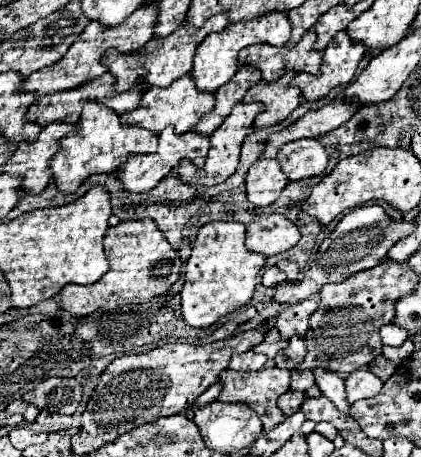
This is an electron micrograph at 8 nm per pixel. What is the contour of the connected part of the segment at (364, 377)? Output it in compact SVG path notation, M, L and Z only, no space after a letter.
M359 369L345 377L345 391L347 391L349 403L355 403L359 399L369 399L377 395L381 387L383 387L383 381L377 379L369 369Z

